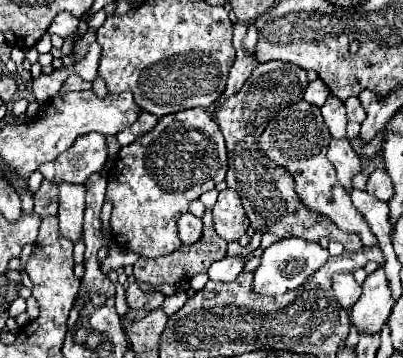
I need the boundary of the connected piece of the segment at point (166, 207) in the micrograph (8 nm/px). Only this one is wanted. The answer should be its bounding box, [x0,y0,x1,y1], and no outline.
[106,109,228,257]

